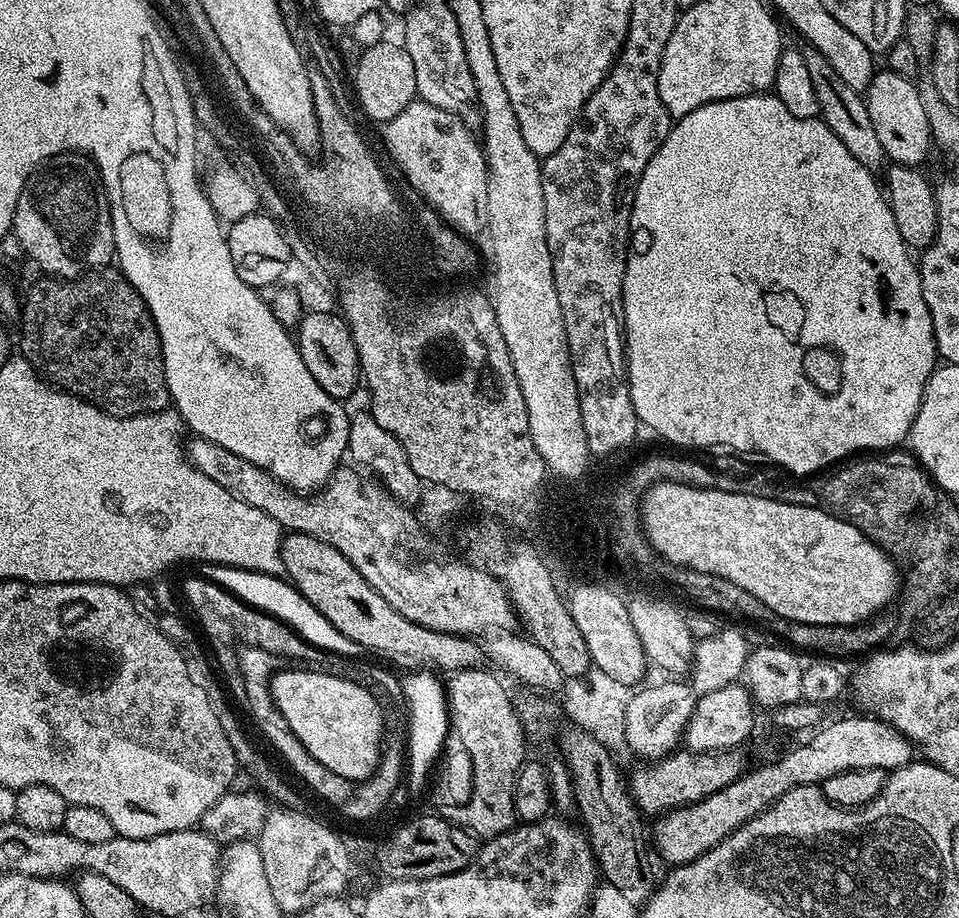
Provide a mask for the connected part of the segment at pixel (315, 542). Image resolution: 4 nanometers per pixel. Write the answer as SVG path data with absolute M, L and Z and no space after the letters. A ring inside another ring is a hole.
M289 531L280 541L280 557L284 563L284 576L315 610L364 650L385 656L389 665L403 670L436 669L451 674L485 663L485 649L481 645L479 648L475 639L423 628L394 611L390 602L386 602L386 598L354 570L352 563L334 550L334 546L305 532Z

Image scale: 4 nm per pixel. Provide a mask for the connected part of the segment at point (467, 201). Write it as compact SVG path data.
M415 99L410 106L406 106L406 110L402 110L402 114L398 114L394 118L383 121L384 142L382 148L387 152L396 167L400 169L402 175L408 180L409 185L421 196L426 204L429 204L434 211L451 227L467 238L474 238L480 232L483 233L488 227L488 164L484 160L484 150L479 139L472 137L473 129L465 124L463 120L459 120L454 114L450 114L446 110L438 110L438 106L430 106L422 99Z

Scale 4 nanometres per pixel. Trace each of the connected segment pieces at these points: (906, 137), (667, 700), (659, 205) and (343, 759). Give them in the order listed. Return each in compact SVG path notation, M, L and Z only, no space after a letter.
M891 70L877 71L866 93L870 120L882 142L884 155L892 164L920 166L928 156L928 147L933 147L932 131L922 110L922 98L918 98L916 84L907 76L899 76Z
M685 681L662 682L643 688L637 689L627 703L625 740L627 749L642 757L640 759L657 760L673 753L681 743L698 696Z
M757 94L755 96L739 96L738 98L726 98L718 102L710 102L706 106L698 106L690 114L679 117L668 131L668 137L658 146L654 158L646 166L642 178L636 187L634 194L634 206L630 214L630 243L628 246L628 261L624 271L624 285L622 286L622 298L624 299L624 342L626 345L626 359L628 362L628 389L632 395L632 405L636 411L636 419L641 425L653 428L664 440L677 444L680 448L716 448L719 444L725 444L728 448L737 448L740 452L748 452L753 448L761 452L768 460L773 460L780 468L793 472L796 476L808 476L811 472L819 473L829 466L841 463L851 452L864 454L867 448L892 448L899 440L903 441L912 429L914 418L920 409L922 394L926 390L926 382L932 377L932 371L938 366L938 353L936 351L936 339L934 338L934 326L930 318L930 310L926 306L926 298L922 298L922 282L920 281L920 269L917 261L912 260L913 253L898 232L898 225L894 222L894 214L891 206L882 191L881 185L876 185L877 177L866 166L858 162L842 146L842 139L830 126L826 126L819 118L798 118L782 106L782 102L775 94Z
M277 671L270 680L272 701L302 746L306 746L308 753L318 758L326 770L334 770L334 774L353 782L366 780L375 773L381 756L381 702L354 682L325 672L303 671Z

